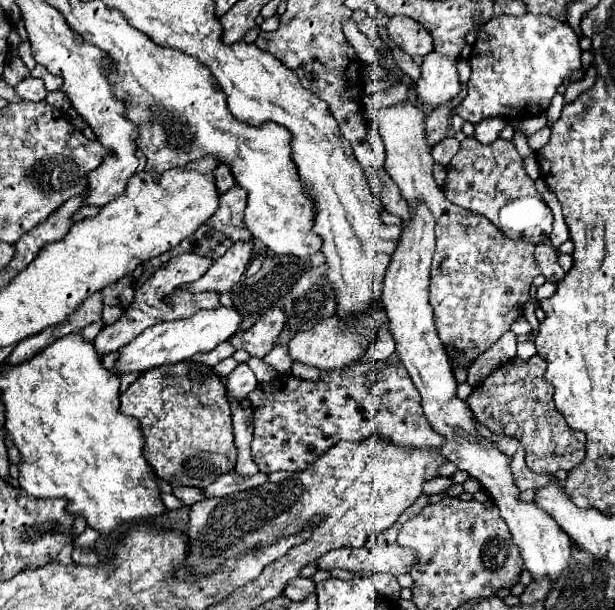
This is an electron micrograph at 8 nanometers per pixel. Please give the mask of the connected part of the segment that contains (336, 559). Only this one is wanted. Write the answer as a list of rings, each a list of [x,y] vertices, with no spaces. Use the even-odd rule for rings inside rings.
[[[420,495],[418,501],[408,507],[400,519],[388,529],[388,531],[382,531],[380,535],[372,535],[364,547],[360,549],[336,549],[336,551],[328,551],[326,555],[322,555],[318,561],[316,561],[316,567],[322,569],[322,571],[332,571],[332,569],[346,569],[346,571],[354,571],[354,573],[390,573],[390,575],[404,575],[404,573],[410,573],[412,565],[416,563],[416,553],[412,549],[406,549],[406,547],[400,547],[396,543],[396,535],[400,531],[400,527],[416,513],[420,513],[424,507],[428,505],[428,495]]]

